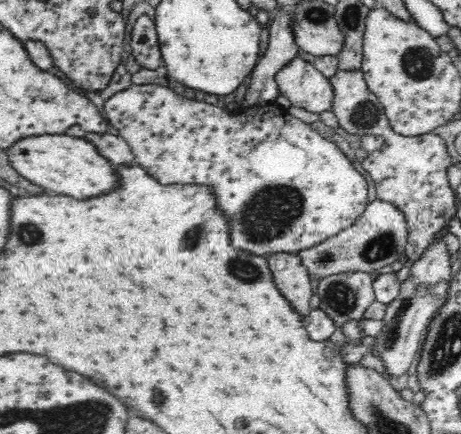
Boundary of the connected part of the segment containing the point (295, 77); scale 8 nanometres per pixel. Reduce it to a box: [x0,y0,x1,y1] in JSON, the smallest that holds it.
[278,57,336,114]

